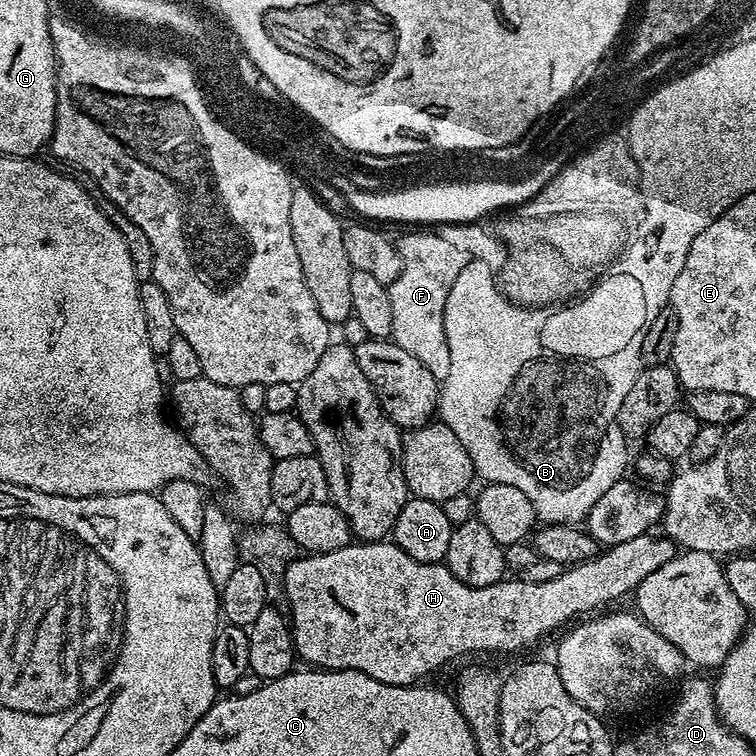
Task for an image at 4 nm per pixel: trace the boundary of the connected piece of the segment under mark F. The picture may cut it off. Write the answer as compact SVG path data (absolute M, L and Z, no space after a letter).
M422 230L405 232L408 233L401 240L395 241L402 258L402 270L398 274L398 278L394 278L394 282L388 285L390 307L394 310L394 326L390 339L393 344L402 346L402 350L406 350L406 354L414 354L414 358L418 358L418 362L422 362L422 366L426 366L426 370L430 370L430 374L434 374L436 381L442 382L446 378L446 374L450 374L450 342L446 342L446 330L444 329L446 298L450 298L450 286L454 286L454 278L458 278L458 274L462 274L462 270L468 265L470 256L469 253L466 254L460 249L460 244L455 239L444 250L444 246L442 246L442 244L446 244L444 240L434 238L434 242L430 242Z

